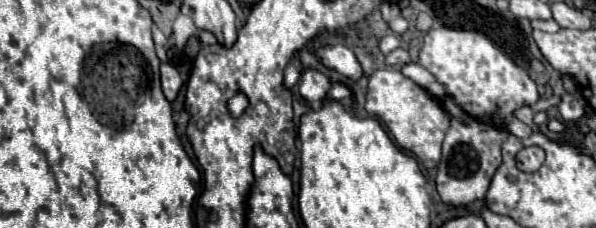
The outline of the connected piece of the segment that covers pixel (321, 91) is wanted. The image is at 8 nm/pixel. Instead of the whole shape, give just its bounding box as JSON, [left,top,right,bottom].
[298,69,330,101]

